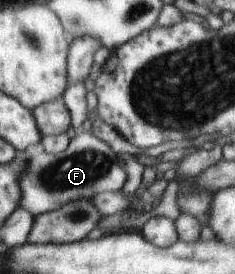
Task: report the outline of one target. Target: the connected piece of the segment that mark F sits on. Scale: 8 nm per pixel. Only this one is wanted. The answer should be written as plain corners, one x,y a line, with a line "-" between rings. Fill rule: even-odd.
86,128
76,132
74,138
58,153
48,153
37,143
29,146
24,154
26,174
20,178
22,198
18,202
18,210
26,210
34,216
58,210
66,202
78,198
91,198
100,192
116,192
126,182
126,172
119,166
120,157

